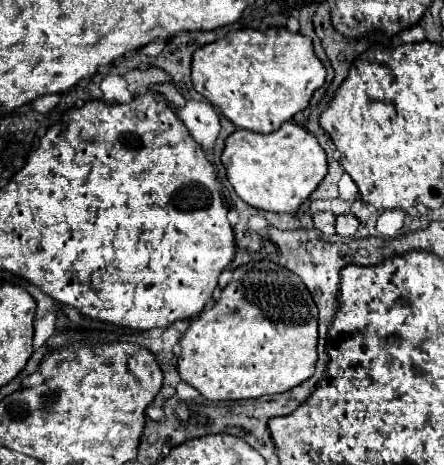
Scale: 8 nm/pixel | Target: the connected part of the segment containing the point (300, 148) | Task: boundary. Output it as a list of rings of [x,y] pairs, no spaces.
[[[285,122],[271,134],[235,130],[225,140],[221,160],[237,196],[265,212],[295,212],[327,174],[325,150],[311,132],[293,122]]]

